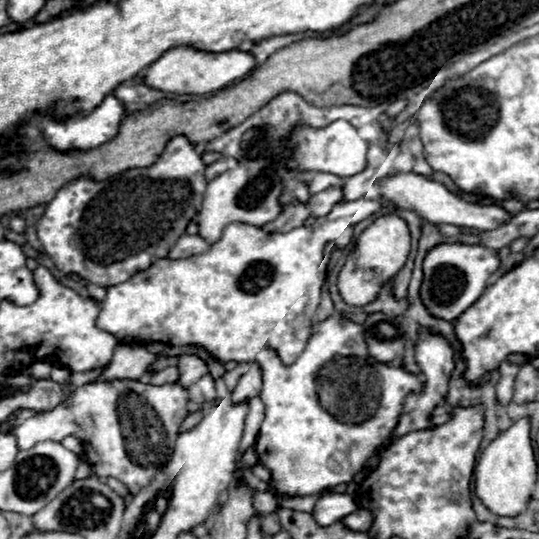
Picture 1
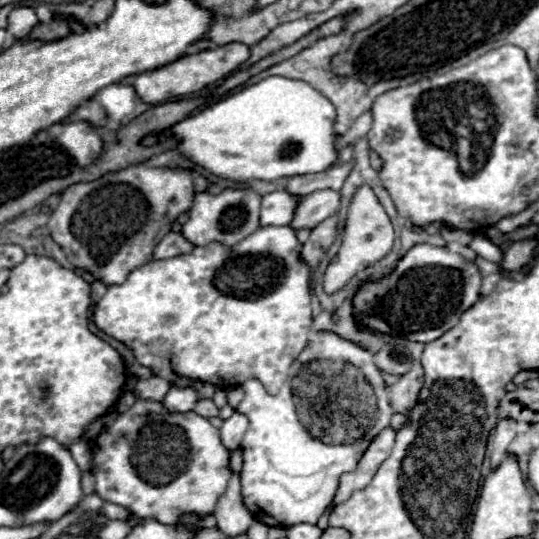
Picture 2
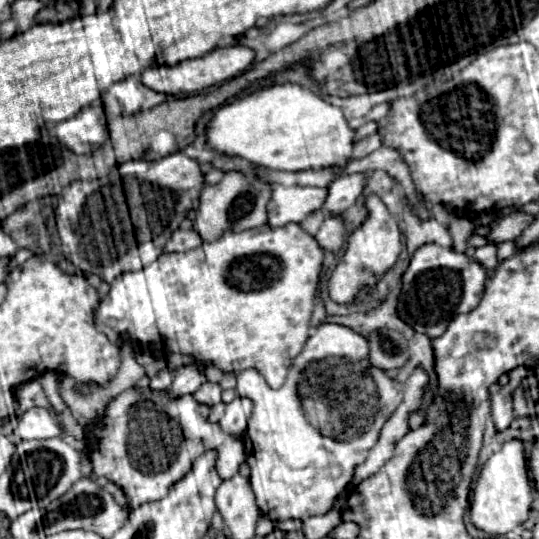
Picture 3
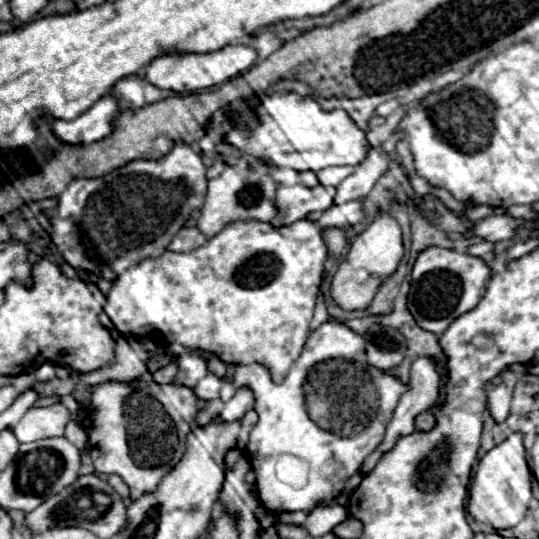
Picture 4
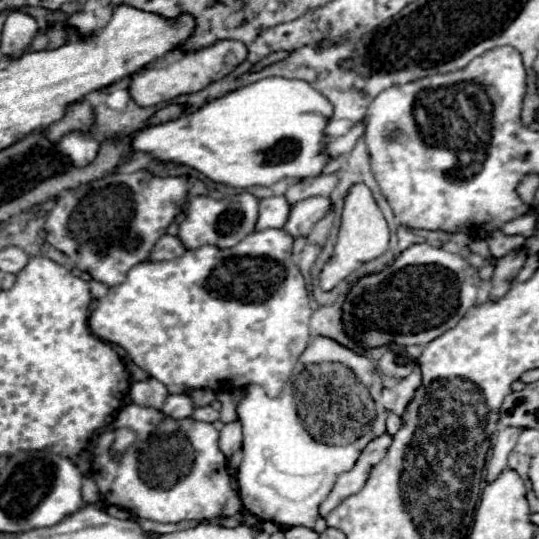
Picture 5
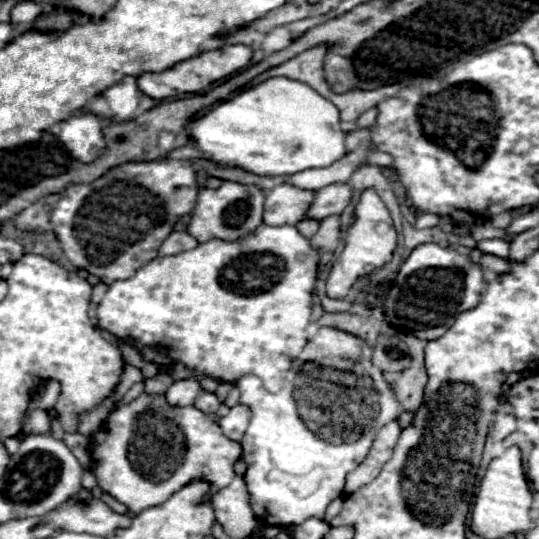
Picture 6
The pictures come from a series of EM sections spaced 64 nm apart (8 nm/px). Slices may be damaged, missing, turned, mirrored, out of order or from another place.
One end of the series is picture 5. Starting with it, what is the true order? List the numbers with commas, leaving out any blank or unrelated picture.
5, 2, 6, 3, 4, 1

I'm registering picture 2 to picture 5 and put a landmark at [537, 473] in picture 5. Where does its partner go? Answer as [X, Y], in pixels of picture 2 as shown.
[537, 473]

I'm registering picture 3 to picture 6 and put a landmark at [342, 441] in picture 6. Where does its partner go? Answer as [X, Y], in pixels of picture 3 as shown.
[342, 441]

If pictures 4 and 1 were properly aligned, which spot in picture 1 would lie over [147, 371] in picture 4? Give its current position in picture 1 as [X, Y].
[142, 378]

